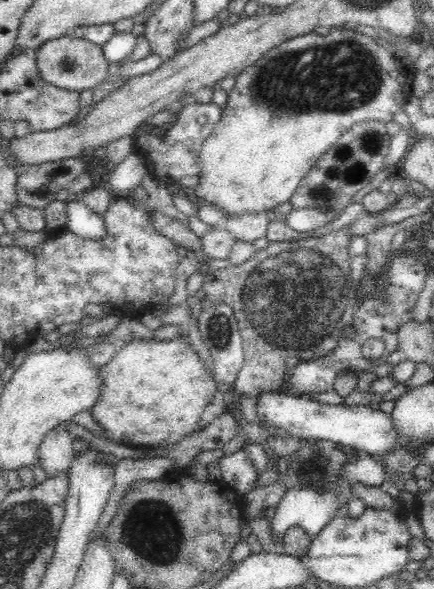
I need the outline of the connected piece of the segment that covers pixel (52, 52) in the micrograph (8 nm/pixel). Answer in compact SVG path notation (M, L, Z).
M71 34L45 41L32 52L32 55L36 60L41 78L57 88L70 91L94 89L107 76L109 62L103 54L102 45L93 44L89 40L77 38Z

